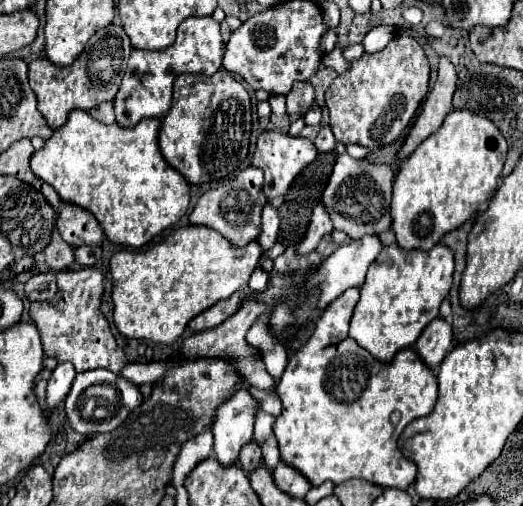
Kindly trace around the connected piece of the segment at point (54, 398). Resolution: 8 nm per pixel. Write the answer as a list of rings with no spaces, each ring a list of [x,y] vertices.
[[[65,361],[65,363],[59,363],[55,369],[53,369],[53,375],[49,379],[49,385],[47,385],[47,409],[51,411],[53,407],[57,407],[69,393],[71,385],[73,385],[73,379],[75,379],[77,371],[73,367],[71,361]]]

